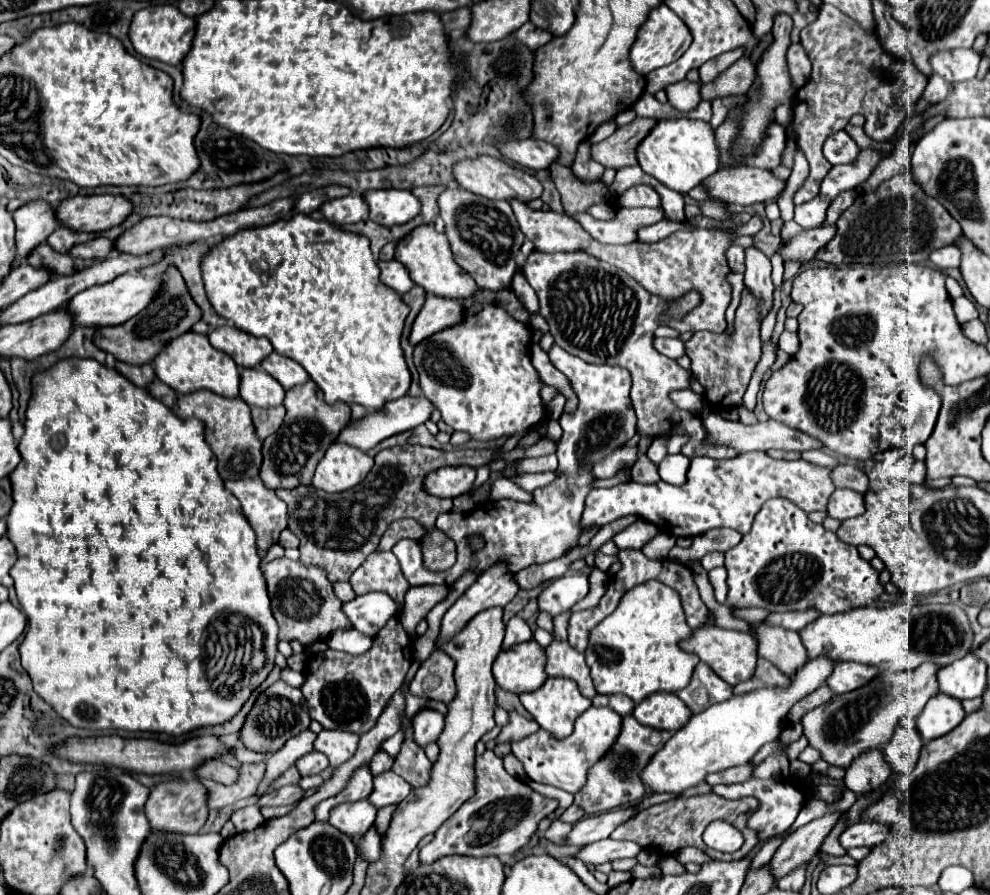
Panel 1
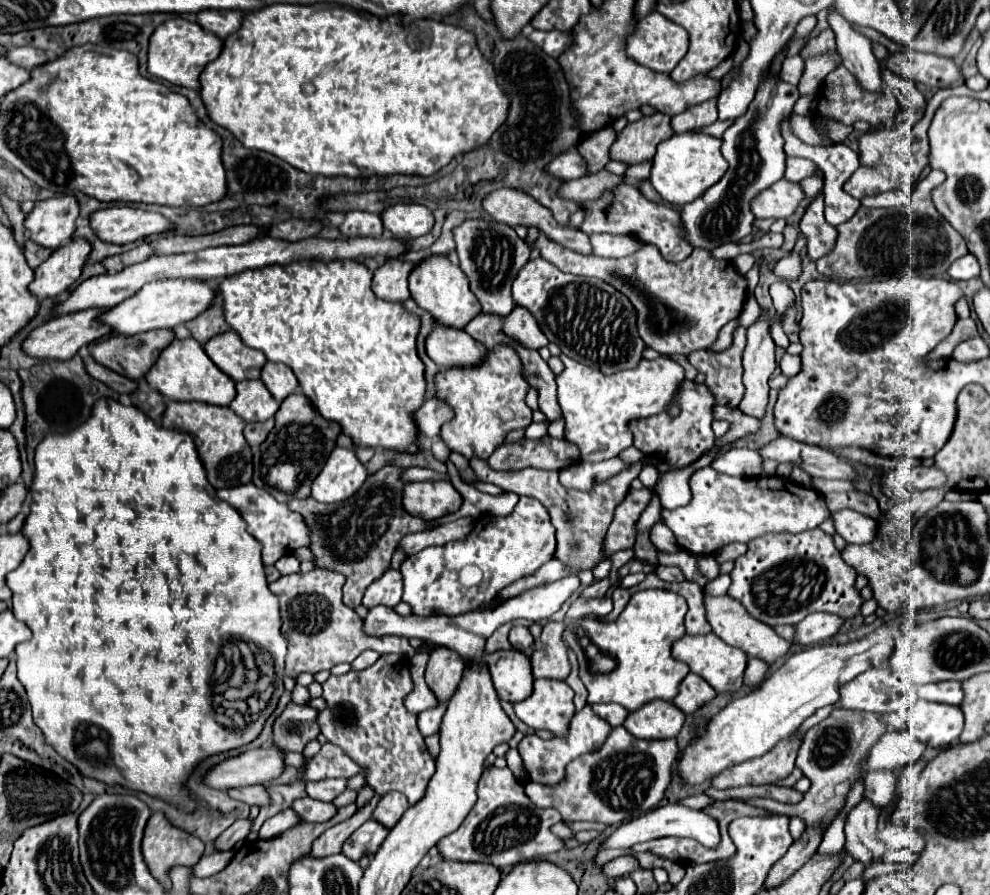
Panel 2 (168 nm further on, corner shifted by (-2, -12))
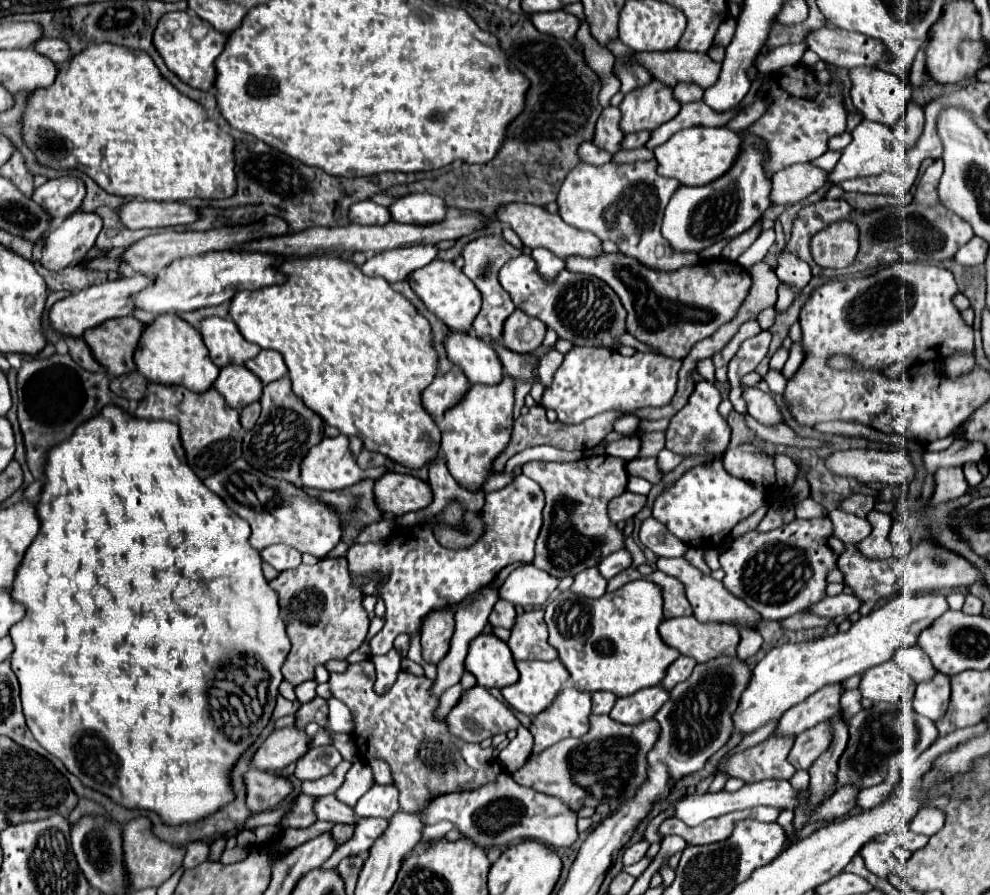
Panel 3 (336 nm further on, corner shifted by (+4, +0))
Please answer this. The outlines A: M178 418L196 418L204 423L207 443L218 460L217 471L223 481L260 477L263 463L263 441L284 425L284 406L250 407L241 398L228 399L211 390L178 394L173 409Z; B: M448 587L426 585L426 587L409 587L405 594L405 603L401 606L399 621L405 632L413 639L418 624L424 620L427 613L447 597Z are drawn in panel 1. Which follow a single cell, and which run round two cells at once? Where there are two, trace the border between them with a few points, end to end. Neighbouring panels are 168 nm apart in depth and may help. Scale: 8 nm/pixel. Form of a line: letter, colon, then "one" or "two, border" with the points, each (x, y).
A: two, border (251, 407), (250, 413), (255, 434), (262, 441)
B: one

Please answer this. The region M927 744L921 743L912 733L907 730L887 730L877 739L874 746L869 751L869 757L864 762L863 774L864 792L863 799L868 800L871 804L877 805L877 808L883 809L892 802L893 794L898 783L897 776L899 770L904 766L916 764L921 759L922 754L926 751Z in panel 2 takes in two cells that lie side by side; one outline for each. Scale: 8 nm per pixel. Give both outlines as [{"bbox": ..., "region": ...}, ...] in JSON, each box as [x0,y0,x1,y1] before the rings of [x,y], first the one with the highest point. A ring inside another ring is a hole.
[{"bbox":[862,729,927,771],"region":[[[888,729],[871,747],[862,770],[896,771],[904,766],[916,764],[927,747],[927,744],[921,743],[921,740],[907,730]]]},{"bbox":[863,771,898,809],"region":[[[896,771],[863,772],[864,792],[863,799],[877,808],[883,809],[892,802],[893,794],[898,783]]]}]

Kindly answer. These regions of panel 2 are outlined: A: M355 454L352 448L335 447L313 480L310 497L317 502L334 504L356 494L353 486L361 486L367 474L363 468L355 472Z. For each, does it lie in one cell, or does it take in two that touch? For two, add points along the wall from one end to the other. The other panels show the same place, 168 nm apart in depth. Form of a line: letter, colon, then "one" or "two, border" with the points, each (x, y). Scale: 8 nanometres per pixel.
A: one

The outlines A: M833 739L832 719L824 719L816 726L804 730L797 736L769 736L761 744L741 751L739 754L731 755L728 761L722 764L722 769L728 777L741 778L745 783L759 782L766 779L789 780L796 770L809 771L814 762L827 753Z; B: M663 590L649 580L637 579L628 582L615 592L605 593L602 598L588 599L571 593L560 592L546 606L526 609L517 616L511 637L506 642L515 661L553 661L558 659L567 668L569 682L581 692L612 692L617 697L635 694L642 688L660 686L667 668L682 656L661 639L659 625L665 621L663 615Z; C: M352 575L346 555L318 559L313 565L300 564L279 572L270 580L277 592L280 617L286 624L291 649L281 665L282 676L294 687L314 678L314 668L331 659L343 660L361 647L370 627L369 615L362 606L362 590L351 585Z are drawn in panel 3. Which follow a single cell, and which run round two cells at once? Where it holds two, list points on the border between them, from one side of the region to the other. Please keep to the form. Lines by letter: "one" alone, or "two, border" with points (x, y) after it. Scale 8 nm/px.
A: two, border (794, 736), (793, 743), (787, 754), (787, 760), (796, 769)
B: two, border (543, 607), (543, 618), (548, 631), (547, 641), (556, 650), (558, 658)
C: one

